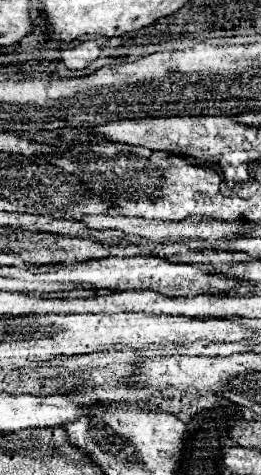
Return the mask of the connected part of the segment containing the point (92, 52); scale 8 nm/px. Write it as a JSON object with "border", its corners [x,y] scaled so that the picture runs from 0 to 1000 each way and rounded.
{"border":[[[326,84],[326,88],[303,88],[287,101],[249,101],[234,105],[234,118],[241,118],[241,131],[257,143],[287,143],[287,147],[310,147],[326,143],[341,131],[356,131],[372,118],[387,114],[379,97],[356,88],[356,84]]]}

